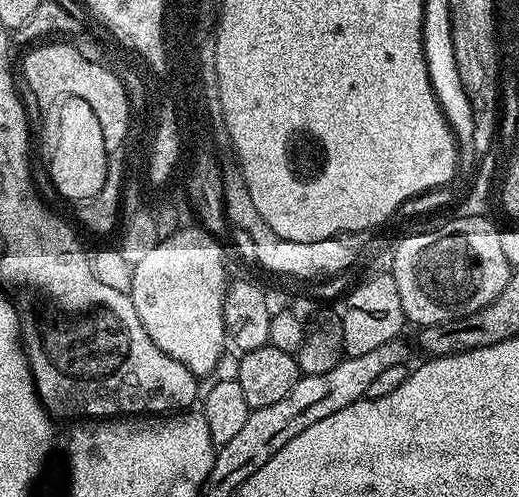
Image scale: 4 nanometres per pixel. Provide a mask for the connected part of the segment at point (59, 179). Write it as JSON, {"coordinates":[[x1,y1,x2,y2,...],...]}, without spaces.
{"coordinates":[[70,99,70,103,62,107,58,148,54,151,54,164,49,170,51,181,63,200,89,201,106,185,106,175,102,172,102,135,98,135,98,123,94,123,90,107,86,107,86,103,78,103,78,99]]}

